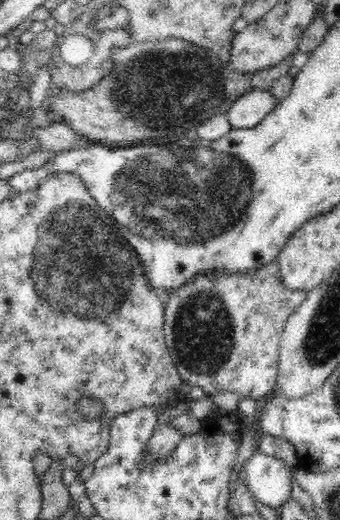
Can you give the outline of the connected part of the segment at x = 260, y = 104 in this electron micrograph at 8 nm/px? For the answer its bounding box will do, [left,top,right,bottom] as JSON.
[228,89,277,129]

